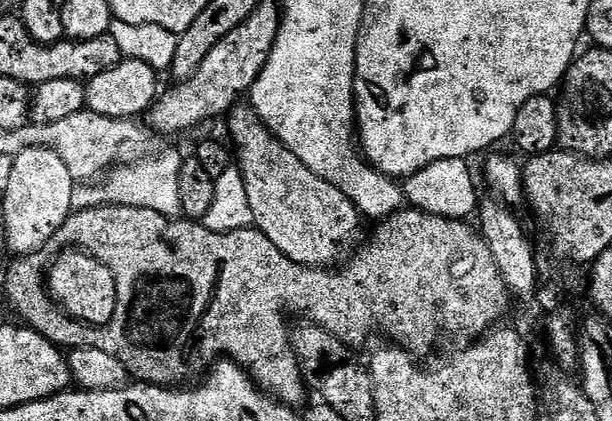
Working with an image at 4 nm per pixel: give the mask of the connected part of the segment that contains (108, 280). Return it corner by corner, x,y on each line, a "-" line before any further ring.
65,249
47,271
47,290
49,298
70,320
81,325
105,327
115,313
116,278
107,265
85,252

